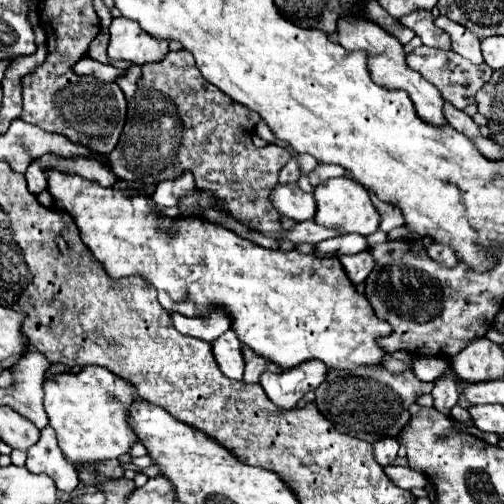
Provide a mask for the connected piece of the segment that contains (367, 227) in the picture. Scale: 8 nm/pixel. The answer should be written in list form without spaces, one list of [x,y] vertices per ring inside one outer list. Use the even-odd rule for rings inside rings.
[[[341,176],[341,178],[331,178],[329,184],[319,184],[315,188],[315,200],[317,200],[317,214],[315,214],[315,222],[327,228],[333,228],[341,234],[361,234],[361,236],[369,236],[373,234],[379,224],[381,224],[381,216],[377,212],[377,208],[373,206],[369,192],[355,180]]]

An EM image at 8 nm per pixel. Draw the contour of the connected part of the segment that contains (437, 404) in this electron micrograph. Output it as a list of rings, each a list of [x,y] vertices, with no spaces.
[[[453,370],[445,372],[441,378],[435,380],[435,388],[433,388],[431,396],[433,396],[433,400],[435,400],[435,402],[433,402],[433,408],[439,410],[441,414],[449,416],[449,414],[451,414],[451,408],[453,408],[453,406],[457,404],[457,400],[459,400],[459,386],[457,386],[457,382],[455,382]]]

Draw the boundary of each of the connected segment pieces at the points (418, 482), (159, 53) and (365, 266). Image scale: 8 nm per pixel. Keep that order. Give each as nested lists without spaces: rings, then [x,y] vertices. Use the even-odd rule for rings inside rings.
[[[387,466],[387,468],[383,468],[385,470],[385,474],[397,484],[397,486],[401,486],[401,488],[425,488],[427,486],[427,482],[429,482],[429,478],[423,474],[423,472],[417,472],[417,470],[413,470],[413,468],[403,468],[403,466]]]
[[[115,18],[111,22],[111,42],[109,42],[109,56],[131,60],[133,64],[147,64],[159,62],[169,52],[169,40],[159,40],[141,30],[137,22],[127,18]]]
[[[363,250],[359,254],[351,254],[351,256],[343,256],[341,264],[347,270],[347,276],[353,284],[363,282],[371,274],[371,270],[375,268],[375,260],[369,250]]]

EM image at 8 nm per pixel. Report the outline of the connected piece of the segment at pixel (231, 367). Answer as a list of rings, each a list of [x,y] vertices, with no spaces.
[[[233,330],[225,332],[213,342],[213,354],[221,368],[221,372],[231,380],[243,380],[243,354],[241,354],[241,342],[233,334]]]

